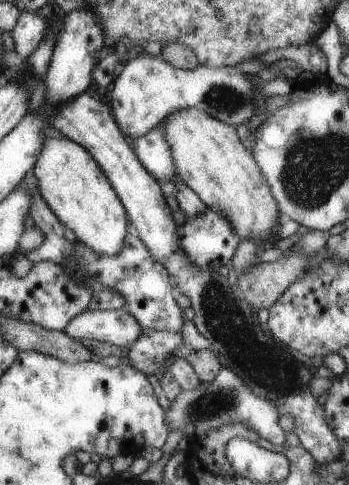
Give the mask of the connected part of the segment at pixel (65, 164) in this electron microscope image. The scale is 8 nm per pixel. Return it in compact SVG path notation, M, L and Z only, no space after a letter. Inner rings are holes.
M45 137L29 172L37 179L36 186L51 212L65 228L73 231L77 241L96 253L118 255L130 229L126 209L101 166L86 148L67 137Z

